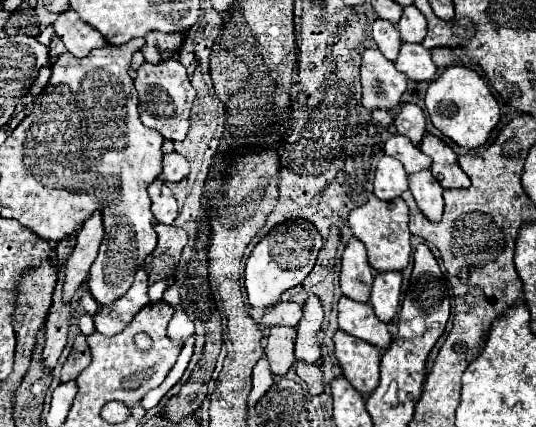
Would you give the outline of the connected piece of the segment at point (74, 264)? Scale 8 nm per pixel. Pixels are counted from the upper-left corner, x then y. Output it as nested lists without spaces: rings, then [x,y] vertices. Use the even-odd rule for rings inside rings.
[[[93,214],[77,232],[77,244],[73,254],[69,256],[65,264],[65,284],[63,284],[63,296],[65,302],[73,298],[77,288],[85,282],[89,276],[89,266],[95,262],[99,254],[99,246],[103,242],[105,230],[103,230],[103,216]]]

